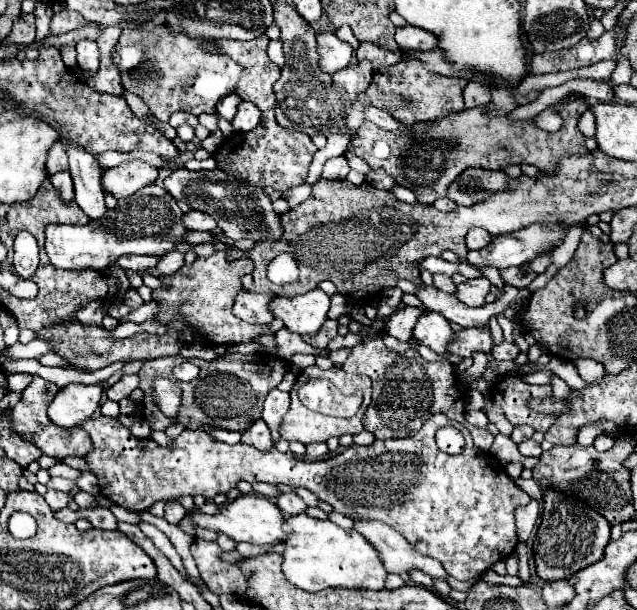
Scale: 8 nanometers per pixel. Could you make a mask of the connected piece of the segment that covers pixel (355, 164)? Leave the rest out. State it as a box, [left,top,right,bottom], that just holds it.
[344,151,371,175]

